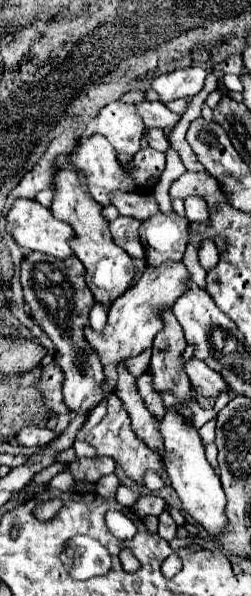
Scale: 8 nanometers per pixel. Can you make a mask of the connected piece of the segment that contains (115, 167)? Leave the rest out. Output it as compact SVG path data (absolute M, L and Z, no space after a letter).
M91 135L91 137L83 139L83 141L79 141L79 145L71 153L71 161L81 171L85 171L87 181L89 181L89 193L103 207L111 205L111 199L113 199L113 195L117 191L121 191L121 193L145 193L151 191L153 189L149 186L151 179L157 179L165 169L165 153L161 153L161 151L157 151L153 147L141 149L135 155L135 159L129 163L129 167L123 167L119 163L111 143L101 135Z

